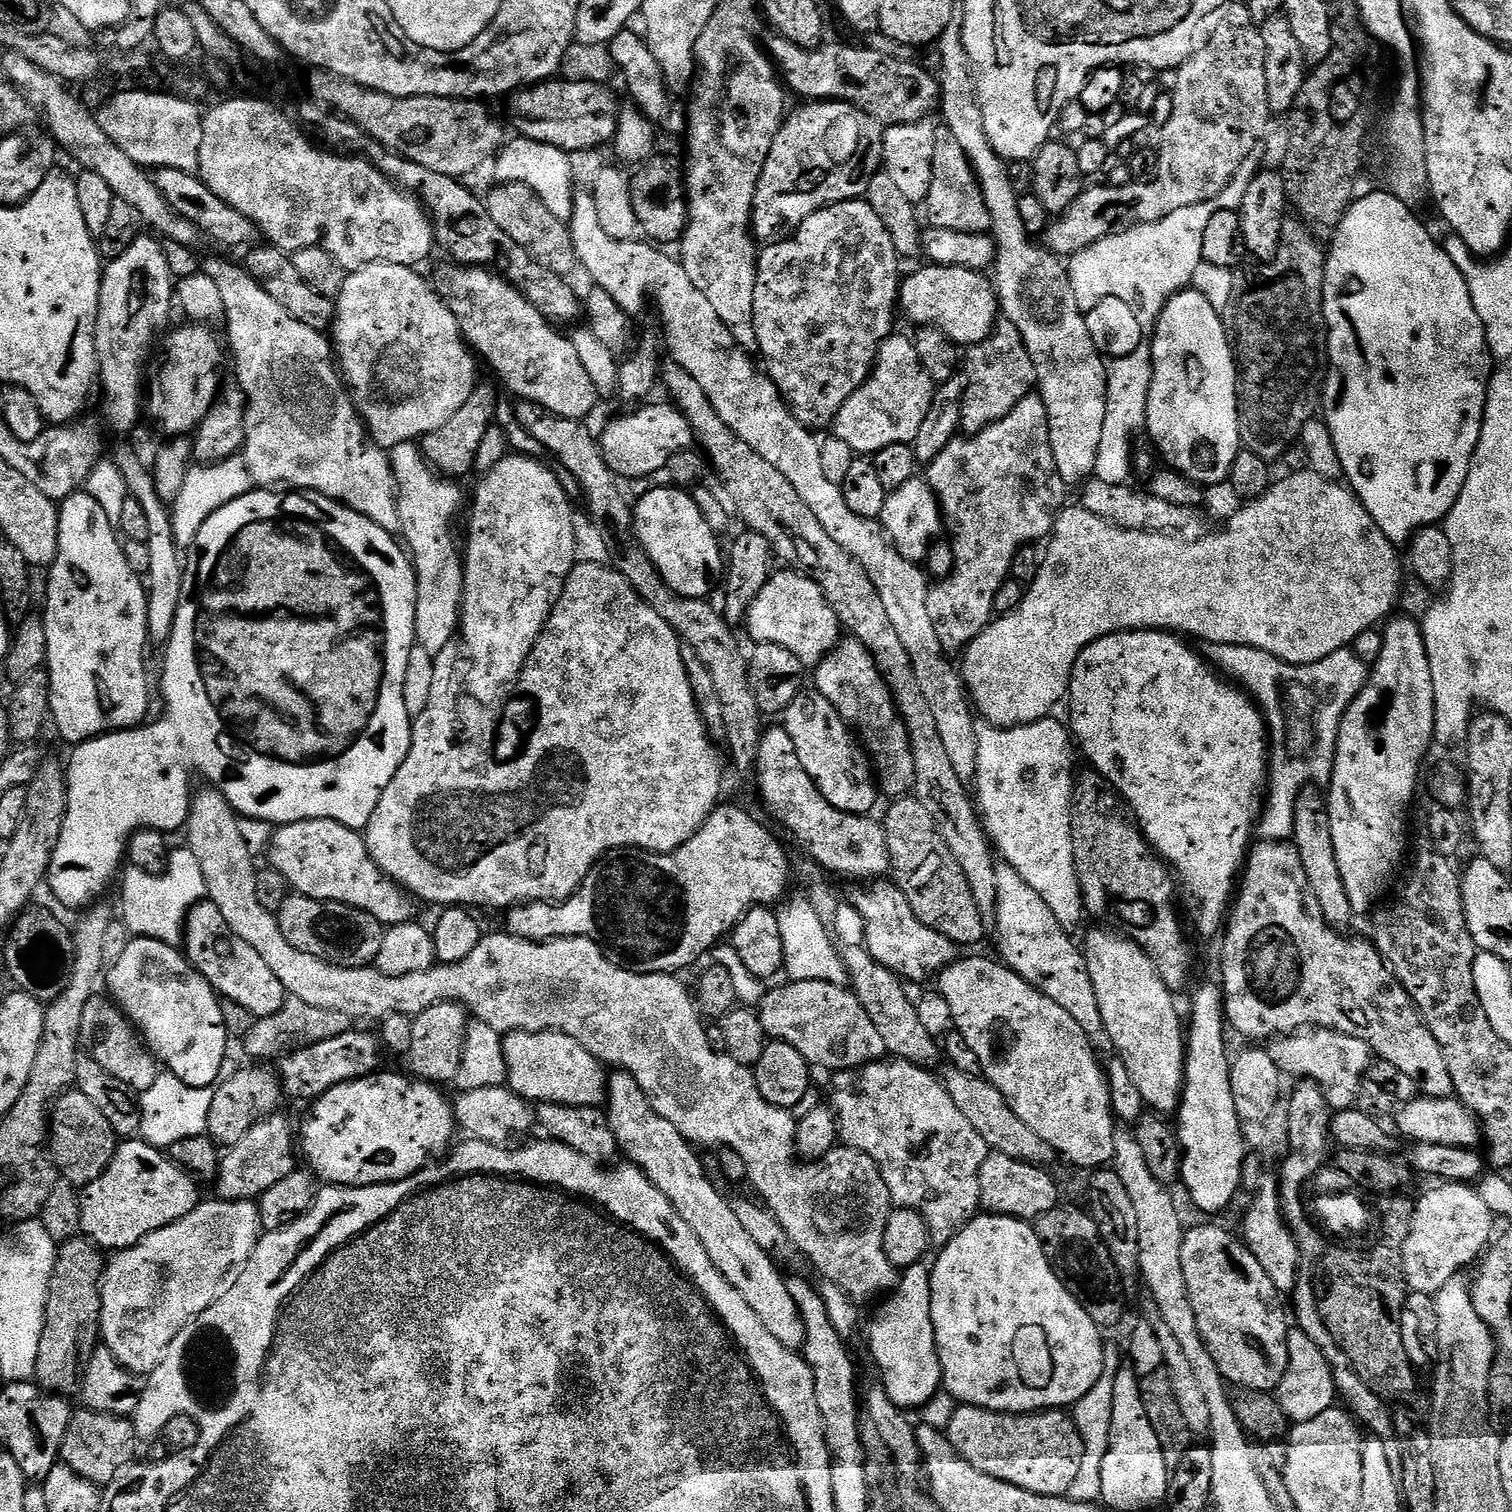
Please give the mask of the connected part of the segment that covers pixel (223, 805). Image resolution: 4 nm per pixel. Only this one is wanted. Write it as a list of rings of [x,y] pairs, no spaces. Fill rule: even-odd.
[[[204,786],[204,789],[202,789],[202,790],[201,790],[201,792],[200,792],[200,793],[198,793],[198,794],[197,794],[197,796],[196,796],[196,797],[194,797],[194,798],[193,798],[193,800],[190,800],[190,803],[189,803],[189,804],[188,804],[188,818],[187,818],[187,821],[186,821],[186,833],[187,833],[187,832],[188,832],[188,840],[186,840],[186,846],[187,846],[187,848],[189,848],[189,849],[190,849],[190,851],[191,851],[191,852],[192,852],[192,853],[193,853],[193,854],[194,854],[194,858],[198,858],[198,866],[202,866],[202,874],[203,874],[203,875],[204,875],[204,881],[205,881],[205,882],[206,882],[206,886],[207,886],[207,887],[208,887],[208,891],[207,891],[207,893],[206,893],[206,896],[207,896],[207,899],[209,899],[209,900],[211,900],[211,901],[212,901],[212,903],[214,903],[214,904],[216,904],[216,905],[217,905],[217,906],[218,906],[218,910],[222,910],[222,918],[226,918],[226,922],[227,922],[227,923],[228,923],[228,925],[229,925],[229,926],[230,926],[230,930],[234,930],[234,934],[238,934],[238,938],[242,938],[242,942],[250,942],[250,946],[254,946],[254,950],[258,950],[258,954],[262,954],[262,959],[264,959],[264,960],[265,960],[265,962],[266,962],[266,966],[270,966],[270,970],[274,970],[274,978],[278,978],[278,982],[282,982],[282,986],[283,986],[283,987],[284,987],[284,990],[285,990],[285,993],[287,993],[287,995],[288,995],[288,996],[289,996],[289,997],[291,997],[291,999],[294,999],[294,1000],[301,1000],[301,1001],[302,1001],[302,1002],[306,1002],[306,1006],[319,1006],[319,1008],[320,1008],[320,1009],[322,1009],[322,1010],[342,1010],[342,1014],[346,1014],[346,1015],[347,1015],[347,1016],[350,1016],[350,1017],[353,1017],[353,1018],[359,1018],[359,1016],[369,1016],[369,1018],[370,1018],[370,1019],[372,1019],[372,1020],[376,1020],[376,1021],[375,1021],[375,1022],[380,1022],[380,1021],[383,1021],[383,1019],[384,1019],[384,1017],[385,1017],[385,1016],[411,1016],[411,1017],[413,1017],[413,1018],[415,1018],[415,1017],[416,1017],[416,1016],[417,1016],[417,1015],[418,1015],[418,1014],[422,1014],[422,1010],[426,1010],[426,1009],[427,1009],[427,1008],[429,1008],[429,1007],[430,1007],[430,1006],[434,1006],[434,1005],[435,1005],[435,1004],[441,1004],[441,1003],[442,1003],[442,1002],[450,1002],[450,1003],[451,1003],[451,1004],[463,1004],[463,1005],[464,1005],[464,1007],[465,1007],[465,1009],[467,1009],[467,1011],[468,1011],[468,1012],[469,1012],[469,1013],[471,1013],[471,1015],[472,1015],[472,1016],[473,1016],[473,1017],[475,1017],[475,1019],[478,1019],[478,1020],[481,1020],[481,1021],[482,1021],[482,1022],[486,1022],[486,1026],[494,1026],[494,1030],[498,1030],[498,1031],[499,1031],[499,1032],[501,1032],[501,1034],[507,1034],[507,1033],[509,1033],[509,1032],[561,1032],[561,1033],[562,1033],[562,1034],[566,1034],[566,1035],[567,1035],[567,1036],[569,1036],[569,1037],[570,1037],[570,1038],[574,1038],[574,1039],[575,1039],[575,1040],[577,1040],[577,1041],[578,1041],[578,1042],[582,1042],[582,1046],[586,1046],[586,1050],[590,1050],[590,1054],[594,1054],[594,1055],[595,1055],[595,1056],[596,1056],[596,1059],[597,1059],[597,1060],[599,1060],[599,1061],[600,1061],[600,1063],[601,1063],[601,1064],[603,1064],[603,1065],[605,1065],[605,1066],[611,1066],[611,1064],[613,1064],[613,1065],[612,1065],[612,1066],[611,1066],[611,1067],[612,1067],[612,1068],[613,1068],[613,1069],[616,1069],[616,1070],[620,1070],[620,1069],[623,1069],[623,1071],[626,1071],[626,1072],[629,1072],[629,1073],[630,1073],[630,1075],[632,1075],[632,1077],[633,1077],[633,1078],[634,1078],[634,1082],[638,1082],[638,1086],[642,1086],[642,1094],[646,1094],[646,1098],[647,1098],[647,1099],[648,1099],[648,1101],[649,1101],[649,1102],[650,1102],[650,1106],[651,1106],[651,1107],[652,1107],[652,1109],[654,1109],[654,1111],[656,1111],[656,1112],[657,1112],[657,1113],[658,1113],[658,1114],[662,1114],[662,1118],[666,1118],[666,1122],[670,1122],[670,1123],[671,1123],[671,1125],[673,1125],[673,1126],[674,1126],[674,1127],[675,1127],[675,1129],[677,1129],[677,1130],[678,1130],[678,1134],[682,1134],[682,1135],[683,1135],[683,1136],[684,1136],[684,1138],[685,1138],[685,1140],[687,1140],[687,1141],[688,1141],[688,1143],[689,1143],[689,1144],[691,1144],[691,1145],[693,1145],[693,1146],[701,1146],[701,1145],[700,1145],[700,1144],[705,1144],[705,1146],[706,1146],[706,1147],[708,1147],[708,1148],[713,1148],[713,1150],[716,1150],[716,1149],[719,1149],[719,1148],[720,1148],[720,1147],[721,1147],[721,1146],[723,1146],[723,1147],[726,1147],[726,1148],[729,1148],[729,1149],[730,1149],[730,1150],[734,1150],[734,1151],[735,1151],[735,1152],[736,1152],[736,1153],[737,1153],[737,1154],[738,1154],[738,1158],[742,1158],[742,1162],[746,1162],[746,1170],[747,1170],[747,1171],[748,1171],[748,1178],[747,1178],[747,1183],[748,1183],[748,1184],[749,1184],[749,1185],[751,1185],[751,1184],[753,1184],[753,1186],[754,1186],[754,1187],[756,1187],[756,1192],[757,1192],[757,1194],[756,1194],[756,1193],[755,1193],[755,1195],[756,1195],[756,1196],[757,1196],[757,1197],[759,1197],[759,1199],[760,1199],[760,1200],[761,1200],[761,1201],[763,1201],[763,1203],[764,1203],[764,1204],[765,1204],[765,1205],[766,1205],[766,1207],[767,1207],[767,1209],[768,1209],[768,1211],[769,1211],[769,1212],[771,1212],[771,1213],[772,1213],[772,1215],[773,1215],[773,1216],[776,1216],[776,1217],[777,1217],[777,1218],[778,1218],[778,1222],[779,1222],[779,1223],[780,1223],[780,1224],[781,1224],[781,1225],[782,1225],[782,1226],[783,1226],[783,1228],[784,1228],[784,1229],[785,1229],[785,1230],[786,1230],[786,1234],[787,1234],[787,1235],[788,1235],[788,1238],[789,1238],[789,1241],[791,1241],[791,1243],[792,1243],[792,1244],[793,1244],[793,1245],[795,1245],[795,1247],[796,1247],[796,1244],[797,1244],[797,1246],[798,1246],[798,1247],[800,1247],[800,1248],[801,1248],[801,1250],[802,1250],[802,1251],[804,1251],[804,1252],[805,1252],[805,1254],[806,1254],[806,1255],[808,1255],[808,1260],[809,1260],[809,1262],[810,1262],[810,1263],[812,1263],[812,1264],[813,1264],[813,1266],[814,1266],[814,1267],[816,1267],[816,1268],[817,1268],[817,1270],[818,1270],[818,1271],[820,1271],[820,1272],[821,1272],[821,1274],[822,1274],[822,1275],[824,1275],[824,1277],[823,1277],[823,1279],[824,1279],[824,1280],[825,1280],[825,1281],[827,1281],[827,1283],[829,1283],[829,1284],[837,1284],[837,1285],[838,1285],[838,1286],[839,1286],[839,1288],[841,1288],[841,1289],[842,1289],[842,1291],[844,1291],[844,1292],[845,1292],[845,1294],[847,1294],[847,1295],[848,1295],[848,1297],[849,1297],[849,1298],[850,1298],[850,1299],[851,1299],[851,1300],[855,1300],[855,1301],[857,1301],[857,1302],[863,1302],[863,1300],[872,1300],[872,1299],[873,1299],[873,1300],[872,1300],[872,1301],[875,1301],[875,1300],[876,1300],[876,1299],[877,1299],[877,1297],[879,1297],[879,1296],[880,1296],[880,1295],[881,1295],[881,1294],[884,1294],[884,1293],[887,1293],[887,1292],[888,1292],[888,1291],[889,1291],[889,1289],[891,1289],[891,1288],[892,1288],[892,1287],[893,1287],[893,1285],[895,1285],[895,1283],[896,1283],[896,1281],[897,1281],[897,1279],[898,1279],[898,1269],[897,1269],[897,1268],[895,1268],[895,1266],[894,1266],[894,1265],[892,1265],[892,1263],[891,1263],[891,1262],[890,1262],[890,1260],[889,1260],[889,1259],[888,1259],[888,1258],[886,1258],[886,1257],[885,1257],[885,1256],[883,1256],[883,1254],[882,1254],[882,1252],[881,1252],[881,1249],[880,1249],[880,1248],[879,1248],[879,1247],[876,1247],[876,1248],[864,1248],[864,1247],[866,1247],[866,1246],[867,1246],[867,1244],[868,1244],[868,1240],[867,1240],[867,1238],[866,1238],[866,1237],[864,1237],[864,1164],[865,1164],[865,1165],[866,1165],[866,1158],[865,1158],[865,1156],[864,1156],[864,1155],[863,1155],[863,1154],[862,1154],[862,1153],[861,1153],[861,1152],[859,1152],[859,1151],[858,1151],[858,1150],[854,1150],[854,1149],[853,1149],[853,1148],[849,1148],[849,1147],[847,1147],[847,1146],[837,1146],[837,1147],[835,1147],[835,1148],[833,1148],[833,1149],[832,1149],[832,1151],[830,1151],[830,1152],[827,1152],[827,1153],[826,1153],[826,1155],[825,1155],[825,1156],[819,1156],[819,1157],[817,1157],[817,1158],[816,1158],[816,1159],[809,1159],[809,1160],[808,1160],[808,1161],[807,1161],[807,1162],[800,1162],[800,1163],[804,1163],[804,1164],[796,1164],[796,1160],[797,1160],[797,1157],[796,1157],[796,1155],[797,1155],[797,1150],[796,1150],[796,1125],[797,1125],[797,1123],[798,1123],[798,1120],[797,1120],[797,1117],[796,1117],[796,1116],[795,1116],[795,1115],[793,1115],[793,1113],[792,1113],[792,1112],[791,1112],[791,1111],[789,1111],[789,1109],[786,1109],[786,1108],[779,1108],[779,1107],[778,1107],[778,1106],[774,1106],[774,1105],[773,1105],[773,1104],[771,1104],[771,1103],[770,1103],[770,1102],[766,1102],[766,1098],[762,1098],[762,1094],[761,1094],[761,1093],[760,1093],[760,1091],[759,1091],[759,1090],[758,1090],[758,1086],[757,1086],[757,1085],[756,1085],[756,1074],[755,1074],[755,1071],[753,1071],[753,1069],[752,1069],[752,1068],[747,1068],[747,1067],[746,1067],[746,1066],[742,1066],[742,1065],[741,1065],[741,1064],[740,1064],[740,1063],[738,1063],[738,1061],[737,1061],[737,1060],[735,1060],[735,1059],[734,1059],[734,1057],[733,1057],[733,1056],[730,1056],[730,1055],[727,1055],[727,1054],[725,1054],[725,1053],[722,1053],[722,1052],[715,1052],[715,1051],[714,1051],[714,1049],[712,1049],[712,1047],[710,1047],[710,1045],[709,1045],[709,1044],[708,1044],[708,1039],[707,1039],[707,1038],[706,1038],[706,1024],[705,1024],[705,1021],[704,1021],[704,1020],[703,1020],[703,1019],[702,1019],[702,1017],[701,1017],[701,1015],[700,1015],[700,1013],[699,1013],[699,1011],[698,1011],[698,1009],[697,1009],[697,1006],[696,1006],[696,1001],[695,1001],[695,999],[694,999],[694,996],[693,996],[693,993],[692,993],[692,992],[691,992],[691,991],[689,991],[689,989],[688,989],[688,992],[687,992],[687,990],[686,990],[686,989],[684,989],[684,984],[683,984],[683,982],[682,982],[682,981],[680,981],[680,978],[677,978],[677,977],[676,977],[676,976],[675,976],[675,975],[672,975],[672,974],[669,974],[669,973],[666,973],[666,972],[633,972],[633,971],[632,971],[632,969],[630,969],[630,968],[626,968],[626,967],[624,967],[624,965],[623,965],[623,964],[618,964],[618,963],[616,963],[616,961],[615,961],[615,960],[613,960],[613,959],[612,959],[612,957],[611,957],[611,956],[609,956],[609,955],[608,955],[608,953],[607,953],[607,951],[605,951],[605,949],[603,949],[603,948],[601,948],[601,947],[600,947],[600,945],[598,945],[598,944],[595,944],[595,943],[594,943],[594,942],[593,942],[593,941],[592,941],[592,940],[587,940],[587,939],[586,939],[586,938],[582,938],[582,937],[581,937],[581,936],[567,936],[567,937],[566,937],[566,938],[562,938],[562,939],[561,939],[561,940],[546,940],[546,941],[544,941],[544,943],[543,943],[543,944],[533,944],[533,943],[532,943],[532,941],[530,941],[530,940],[523,940],[523,939],[522,939],[522,938],[514,938],[514,937],[513,937],[513,936],[509,936],[509,935],[507,935],[507,934],[501,934],[501,936],[488,936],[488,934],[484,934],[484,935],[481,935],[481,937],[480,937],[480,941],[479,941],[479,942],[478,942],[478,946],[474,946],[474,950],[473,950],[473,951],[472,951],[472,953],[470,953],[470,955],[468,955],[468,956],[467,956],[467,958],[462,958],[462,962],[454,962],[454,963],[453,963],[453,964],[442,964],[442,963],[437,963],[437,964],[436,964],[436,965],[435,965],[435,966],[433,966],[433,967],[430,967],[430,968],[427,968],[427,969],[426,969],[426,970],[425,970],[425,972],[419,972],[419,973],[418,973],[418,974],[402,974],[402,975],[401,975],[401,976],[391,976],[391,975],[390,975],[390,974],[382,974],[382,973],[381,973],[381,972],[380,972],[380,971],[379,971],[379,970],[378,970],[378,969],[376,969],[376,967],[374,967],[374,966],[369,966],[369,967],[367,967],[367,968],[339,968],[339,967],[338,967],[338,966],[334,966],[334,965],[333,965],[333,964],[327,964],[327,963],[326,963],[326,962],[322,962],[322,961],[321,961],[321,960],[319,960],[319,959],[318,959],[318,958],[314,958],[314,954],[302,954],[302,950],[298,950],[298,949],[297,949],[297,948],[295,948],[295,947],[294,947],[294,946],[290,946],[290,942],[286,942],[286,938],[285,938],[285,937],[284,937],[284,935],[283,935],[283,934],[282,934],[282,930],[281,930],[281,929],[280,929],[280,922],[279,922],[279,919],[277,919],[277,917],[276,917],[276,916],[275,916],[275,915],[274,915],[274,914],[273,914],[273,912],[271,912],[271,911],[270,911],[270,910],[266,910],[266,908],[265,908],[265,907],[263,907],[263,906],[262,906],[262,905],[261,905],[261,903],[260,903],[260,902],[258,902],[258,895],[257,895],[257,891],[256,891],[256,889],[255,889],[255,878],[256,878],[256,873],[257,873],[257,871],[258,871],[258,868],[257,868],[257,865],[255,865],[255,866],[254,866],[254,865],[252,865],[252,852],[251,852],[251,850],[250,850],[250,849],[248,849],[248,840],[247,840],[247,838],[246,838],[246,837],[244,837],[244,832],[243,832],[243,830],[242,830],[242,829],[240,829],[240,823],[242,823],[242,820],[241,820],[241,817],[240,817],[240,816],[239,816],[239,815],[238,815],[238,813],[236,813],[236,812],[235,812],[235,811],[234,811],[234,809],[232,809],[232,808],[231,808],[231,807],[230,807],[230,805],[228,805],[228,800],[227,800],[227,798],[225,798],[225,796],[223,796],[223,794],[222,794],[222,793],[221,793],[221,792],[217,792],[217,791],[216,791],[216,789],[215,789],[215,788],[213,788],[213,787],[211,787],[211,786]],[[840,1227],[844,1227],[844,1228],[845,1228],[845,1230],[846,1230],[846,1231],[848,1231],[848,1236],[849,1236],[849,1238],[850,1238],[850,1239],[852,1239],[852,1240],[856,1240],[856,1244],[857,1244],[857,1246],[858,1246],[858,1247],[860,1247],[860,1248],[864,1248],[864,1249],[862,1249],[862,1250],[861,1250],[861,1252],[860,1252],[860,1256],[840,1256]]]

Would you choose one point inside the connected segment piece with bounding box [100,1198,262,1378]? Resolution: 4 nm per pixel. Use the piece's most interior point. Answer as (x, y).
(150, 1291)

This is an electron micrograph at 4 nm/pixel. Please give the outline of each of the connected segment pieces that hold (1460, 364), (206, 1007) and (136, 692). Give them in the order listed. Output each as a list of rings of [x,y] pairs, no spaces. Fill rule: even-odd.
[[[1389,191],[1372,192],[1353,199],[1347,214],[1334,229],[1336,236],[1332,248],[1327,249],[1324,261],[1324,322],[1328,326],[1328,375],[1324,381],[1322,419],[1328,425],[1338,450],[1343,479],[1347,487],[1356,493],[1362,506],[1374,518],[1378,530],[1386,534],[1391,544],[1407,545],[1421,528],[1439,525],[1448,511],[1458,502],[1462,486],[1472,469],[1474,450],[1480,441],[1484,425],[1484,411],[1488,405],[1488,385],[1492,383],[1494,361],[1488,350],[1488,338],[1484,335],[1482,318],[1470,298],[1466,278],[1450,258],[1448,248],[1440,245],[1428,233],[1428,228],[1415,216],[1413,209]]]
[[[143,938],[129,939],[122,958],[111,961],[106,972],[107,995],[117,1008],[128,1017],[147,1049],[164,1064],[171,1075],[191,1088],[212,1088],[221,1079],[224,1055],[228,1052],[228,1028],[224,1025],[221,997],[208,980],[200,975],[187,959],[170,944]]]
[[[87,490],[67,496],[59,509],[58,554],[47,569],[48,597],[44,600],[42,619],[48,647],[50,720],[56,723],[68,746],[75,746],[106,732],[141,727],[149,719],[148,676],[144,673],[144,647],[150,644],[148,594],[145,581],[130,570],[121,537],[110,518],[106,518],[106,510],[94,502]]]

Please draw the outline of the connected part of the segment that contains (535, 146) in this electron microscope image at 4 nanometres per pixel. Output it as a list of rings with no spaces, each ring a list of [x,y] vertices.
[[[523,138],[509,139],[495,157],[496,180],[506,184],[528,184],[550,206],[550,214],[565,222],[572,218],[574,187],[572,188],[572,164],[569,153],[554,146],[539,144]]]

